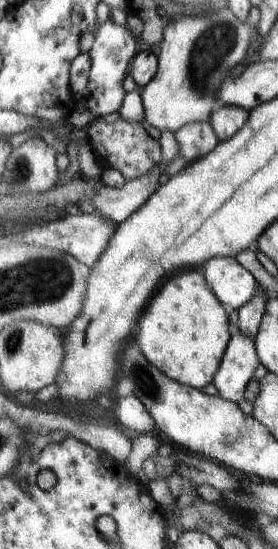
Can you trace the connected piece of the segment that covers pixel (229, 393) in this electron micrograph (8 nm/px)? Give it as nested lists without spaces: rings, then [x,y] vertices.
[[[234,331],[218,372],[212,379],[219,396],[238,404],[244,399],[246,387],[254,378],[259,363],[252,339],[246,339],[246,335]]]

